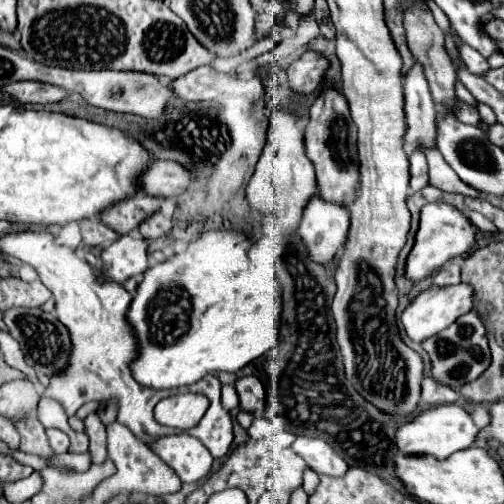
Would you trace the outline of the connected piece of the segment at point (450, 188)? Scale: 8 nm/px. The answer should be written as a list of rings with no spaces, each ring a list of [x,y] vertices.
[[[434,149],[432,153],[426,153],[426,159],[428,159],[428,179],[430,179],[430,185],[438,187],[440,191],[446,191],[446,193],[460,193],[460,195],[466,195],[466,197],[472,197],[472,199],[480,199],[482,193],[470,185],[466,185],[444,161],[444,157],[440,157],[440,151]]]

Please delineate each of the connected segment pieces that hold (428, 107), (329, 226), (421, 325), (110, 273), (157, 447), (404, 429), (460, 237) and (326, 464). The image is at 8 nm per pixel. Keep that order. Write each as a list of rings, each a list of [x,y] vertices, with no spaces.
[[[420,63],[412,67],[412,73],[404,79],[404,95],[406,95],[406,119],[408,131],[406,141],[412,147],[432,149],[436,147],[436,107],[428,91],[428,83],[424,81],[424,73]]]
[[[318,193],[306,203],[300,229],[308,255],[320,265],[328,265],[338,247],[344,247],[350,229],[350,213],[346,207],[322,199]]]
[[[458,283],[458,285],[448,285],[448,287],[428,287],[426,291],[422,291],[412,303],[410,307],[404,309],[402,313],[402,325],[408,333],[408,337],[416,343],[422,343],[424,339],[440,333],[440,329],[446,329],[448,325],[452,325],[458,317],[466,315],[468,311],[472,311],[472,287]]]
[[[124,235],[102,251],[102,259],[106,263],[102,277],[124,283],[148,269],[148,241],[142,235]]]
[[[188,433],[162,437],[152,445],[152,451],[174,469],[182,483],[196,483],[206,479],[214,461],[208,449]]]
[[[438,405],[422,411],[414,421],[402,425],[396,433],[398,449],[404,455],[434,455],[436,459],[448,459],[452,453],[470,449],[476,443],[478,427],[460,405]]]
[[[428,203],[420,211],[420,229],[416,233],[416,243],[406,261],[406,277],[414,283],[440,269],[446,261],[468,253],[476,243],[476,229],[472,227],[468,215],[448,203]]]
[[[298,437],[292,443],[292,451],[306,461],[306,467],[316,471],[318,475],[342,477],[348,469],[344,459],[334,453],[332,445],[326,441],[316,441],[312,437]]]

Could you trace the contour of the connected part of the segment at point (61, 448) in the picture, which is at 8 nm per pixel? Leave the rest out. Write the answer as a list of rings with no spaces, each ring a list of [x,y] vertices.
[[[50,428],[46,429],[46,433],[48,433],[48,439],[50,439],[50,447],[52,447],[56,453],[66,453],[66,451],[68,451],[70,439],[68,439],[62,431],[58,431],[56,428]]]

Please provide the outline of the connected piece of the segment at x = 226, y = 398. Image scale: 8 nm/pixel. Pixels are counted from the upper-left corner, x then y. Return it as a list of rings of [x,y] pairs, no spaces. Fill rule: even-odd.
[[[232,385],[222,387],[222,405],[224,405],[226,411],[238,407],[238,393],[236,393],[236,389]]]

